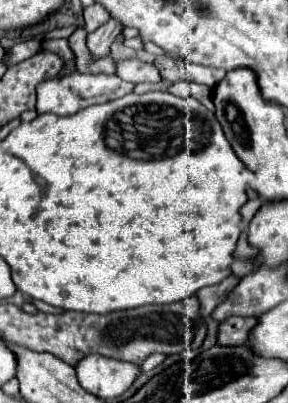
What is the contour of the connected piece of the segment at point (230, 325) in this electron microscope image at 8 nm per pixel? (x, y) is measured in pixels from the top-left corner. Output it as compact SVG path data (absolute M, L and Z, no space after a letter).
M228 317L220 323L218 345L244 345L250 339L250 333L258 317Z

